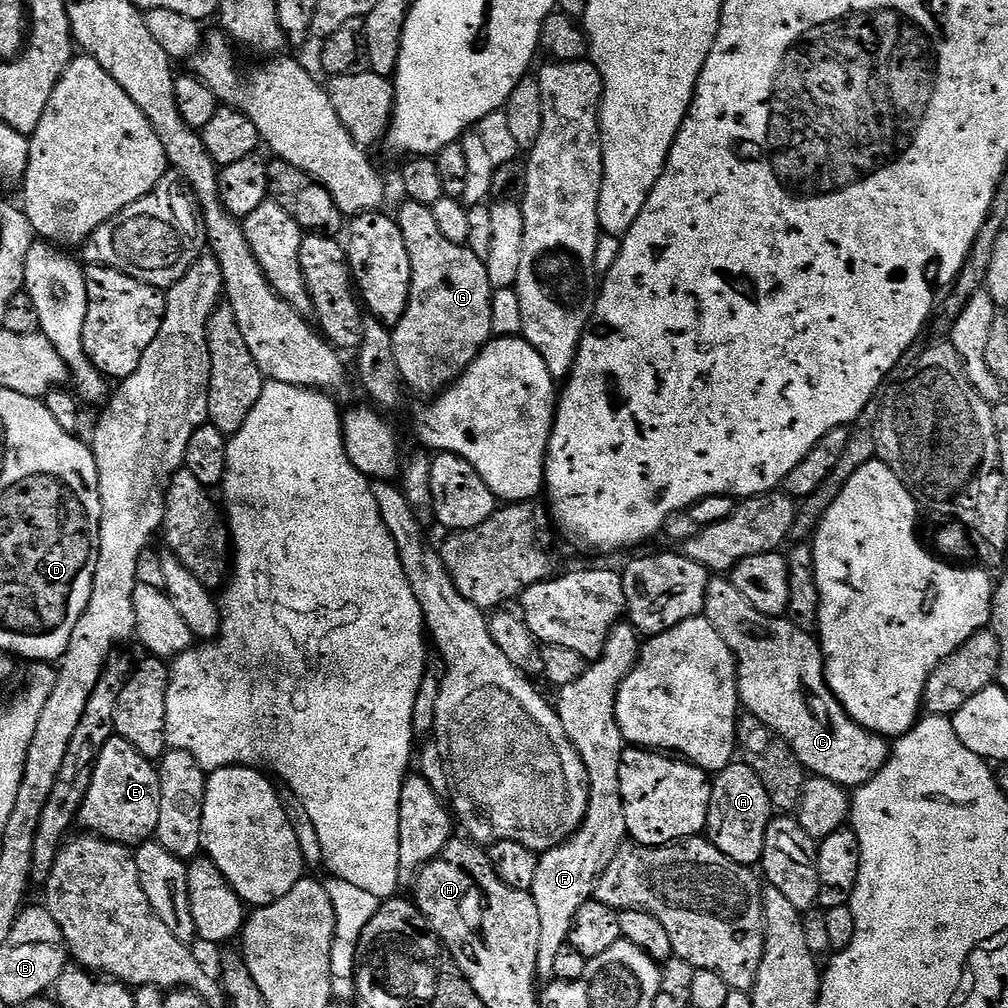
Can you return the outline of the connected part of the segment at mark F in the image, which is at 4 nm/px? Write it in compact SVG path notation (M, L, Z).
M632 623L616 624L614 630L610 630L610 638L606 638L606 646L602 654L585 667L583 674L577 680L559 689L560 697L554 700L556 713L562 722L562 730L566 730L566 738L570 738L570 742L576 747L588 771L588 809L579 830L557 848L543 853L538 862L538 875L534 878L531 894L534 898L534 906L538 906L538 922L542 922L542 935L538 937L536 974L544 982L553 979L554 962L557 960L558 950L569 943L568 935L572 929L574 914L578 914L578 910L582 910L582 906L593 899L596 883L600 881L601 874L606 870L606 866L610 866L610 862L614 862L614 854L618 854L620 847L629 839L622 802L622 786L618 778L626 741L616 721L616 695L622 682L632 673L632 668L640 656L641 647L641 633L637 632Z

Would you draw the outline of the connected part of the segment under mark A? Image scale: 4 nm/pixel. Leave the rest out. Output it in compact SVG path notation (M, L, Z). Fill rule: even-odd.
M733 762L715 773L710 794L706 839L718 846L718 850L722 850L726 858L739 864L759 865L764 858L766 830L772 819L774 809L766 794L766 786L762 786L758 774L754 774L748 764Z

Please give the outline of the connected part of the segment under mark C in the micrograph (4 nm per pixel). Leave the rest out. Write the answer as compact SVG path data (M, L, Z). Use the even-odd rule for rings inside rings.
M728 578L709 579L702 615L712 623L714 630L718 630L718 634L722 634L722 642L730 646L736 659L736 685L740 703L747 715L766 722L770 730L786 738L794 754L798 754L804 769L812 776L821 776L843 788L855 790L870 782L870 778L882 770L888 761L889 741L874 732L867 732L858 726L858 722L854 722L854 718L850 718L850 714L846 714L830 690L828 679L824 677L824 653L820 651L817 637L813 633L798 630L798 626L791 624L787 618L767 616L754 610L754 606L750 606L750 602L746 602L746 598L734 590Z

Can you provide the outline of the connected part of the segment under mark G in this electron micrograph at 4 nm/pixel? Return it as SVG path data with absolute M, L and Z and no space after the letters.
M410 199L403 201L397 212L394 212L396 225L402 230L402 238L406 238L406 250L410 250L410 274L412 275L412 285L410 286L410 302L406 306L406 314L402 314L402 318L391 329L392 341L394 342L394 358L398 362L398 370L402 374L405 385L409 389L412 388L416 392L421 392L424 398L432 398L444 391L452 385L463 372L469 368L474 362L474 358L478 358L480 349L493 339L492 327L490 326L490 302L492 301L493 287L488 277L488 265L485 261L479 260L469 248L462 244L450 242L442 234L442 230L438 230L438 225L434 219L431 207L422 202L414 202Z

